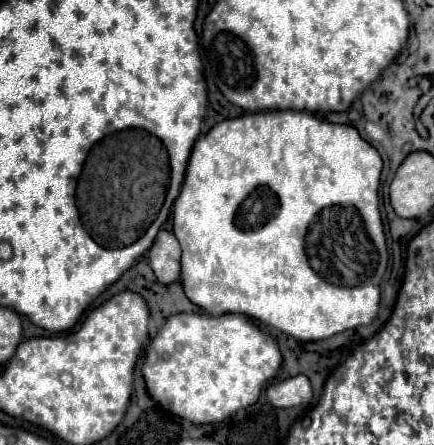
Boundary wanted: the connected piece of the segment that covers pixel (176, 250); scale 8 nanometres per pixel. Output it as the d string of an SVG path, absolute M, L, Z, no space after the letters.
M162 229L158 233L146 259L160 283L170 285L180 279L180 243L170 231Z

